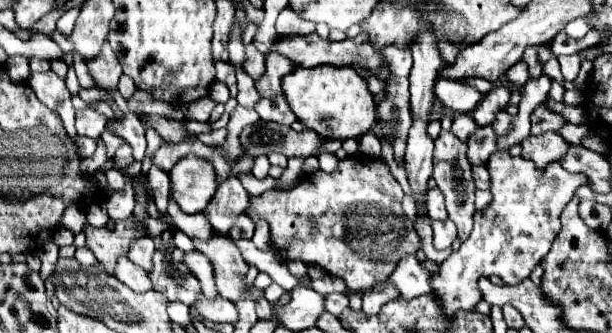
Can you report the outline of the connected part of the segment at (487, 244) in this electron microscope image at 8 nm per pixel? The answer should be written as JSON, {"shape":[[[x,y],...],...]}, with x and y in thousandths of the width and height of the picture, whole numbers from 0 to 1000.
{"shape":[[[832,453],[802,465],[796,508],[802,520],[802,616],[792,634],[776,640],[776,676],[763,724],[757,724],[704,832],[704,868],[721,910],[727,952],[740,952],[747,934],[776,928],[786,904],[779,856],[786,832],[812,826],[825,856],[848,856],[861,838],[871,802],[894,766],[917,688],[913,652],[920,616],[926,616],[943,562],[959,550],[956,526],[923,514],[913,483],[881,508],[871,483],[835,471]]]}

